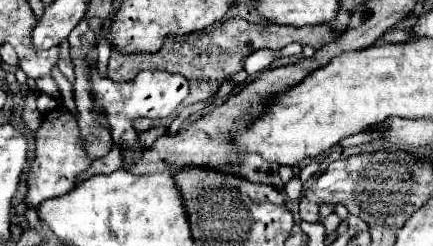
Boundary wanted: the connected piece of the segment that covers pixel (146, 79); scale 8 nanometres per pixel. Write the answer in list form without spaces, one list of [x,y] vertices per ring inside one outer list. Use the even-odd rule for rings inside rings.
[[[155,70],[151,73],[139,73],[133,82],[113,83],[111,79],[101,79],[97,75],[97,71],[91,73],[91,81],[93,81],[93,89],[97,93],[97,105],[103,107],[107,111],[107,119],[111,125],[111,135],[115,143],[121,143],[125,147],[123,155],[125,155],[125,163],[123,167],[129,169],[131,165],[139,163],[141,159],[141,151],[127,151],[129,143],[137,143],[137,131],[133,129],[133,121],[137,117],[149,117],[149,119],[157,119],[157,117],[165,117],[171,115],[181,103],[183,99],[189,95],[189,83],[187,79],[183,79],[183,75],[171,75],[167,71]]]

